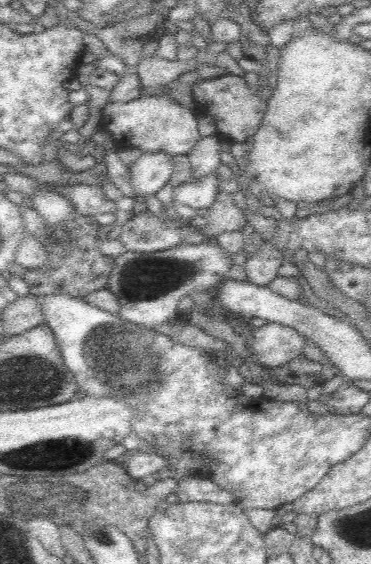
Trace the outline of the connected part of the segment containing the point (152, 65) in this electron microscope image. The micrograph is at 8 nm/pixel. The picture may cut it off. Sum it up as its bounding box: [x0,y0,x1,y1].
[134,52,187,88]

